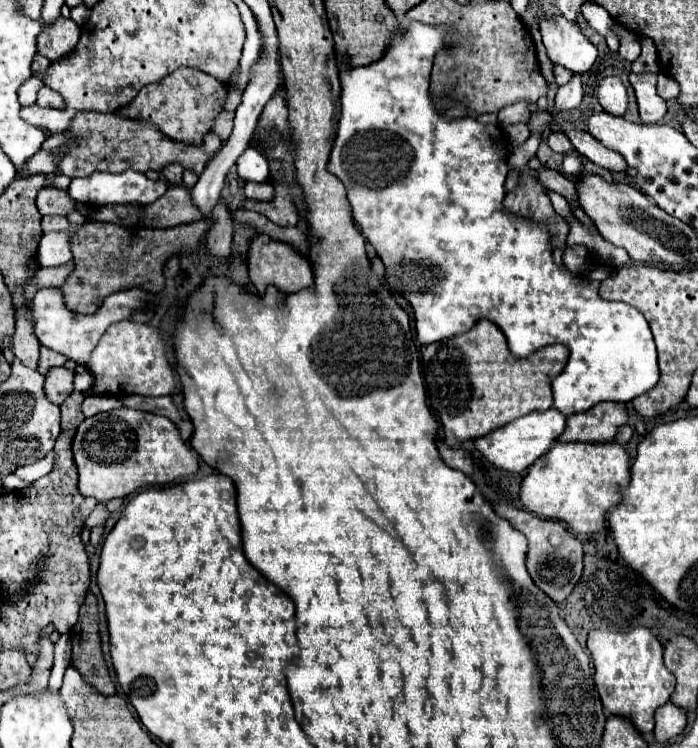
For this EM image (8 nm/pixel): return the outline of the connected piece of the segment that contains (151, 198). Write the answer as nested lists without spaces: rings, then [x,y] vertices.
[[[125,170],[121,174],[109,174],[109,172],[95,172],[85,178],[73,178],[69,184],[69,196],[85,206],[107,206],[107,204],[151,204],[160,198],[168,189],[168,184],[163,180],[149,180],[145,174],[135,170]]]

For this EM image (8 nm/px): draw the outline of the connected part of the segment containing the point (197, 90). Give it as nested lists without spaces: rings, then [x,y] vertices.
[[[179,68],[167,78],[147,84],[139,90],[137,98],[121,110],[121,116],[131,116],[139,120],[147,120],[155,124],[157,128],[163,128],[163,132],[179,142],[187,144],[199,144],[203,136],[211,130],[213,120],[223,110],[223,94],[227,92],[227,86],[213,76],[199,72],[197,68]]]

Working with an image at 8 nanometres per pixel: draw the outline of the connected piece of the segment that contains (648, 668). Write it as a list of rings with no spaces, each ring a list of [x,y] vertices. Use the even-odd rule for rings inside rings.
[[[649,628],[631,632],[593,630],[587,638],[587,648],[595,664],[595,688],[603,706],[613,716],[623,716],[641,732],[653,732],[653,714],[663,706],[675,690],[675,676],[663,664],[663,648]]]

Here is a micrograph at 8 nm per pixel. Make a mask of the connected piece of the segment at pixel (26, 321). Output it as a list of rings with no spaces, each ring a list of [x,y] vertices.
[[[21,306],[15,310],[17,330],[13,334],[13,352],[29,368],[37,370],[39,362],[39,340],[35,338],[35,318],[31,306]]]

